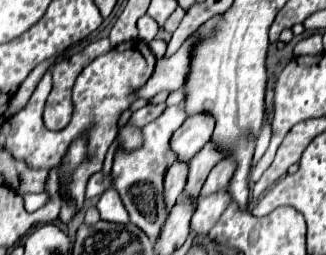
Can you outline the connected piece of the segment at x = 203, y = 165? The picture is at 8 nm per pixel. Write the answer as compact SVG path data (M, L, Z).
M207 142L199 150L199 154L189 162L189 178L183 198L197 198L205 178L209 176L209 170L213 170L213 166L221 160L225 160L225 154L221 154L221 150L213 150L213 142Z

